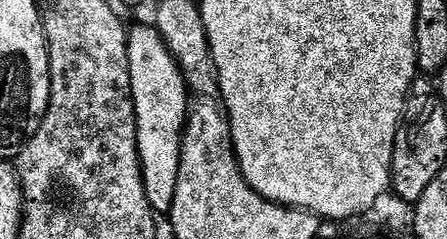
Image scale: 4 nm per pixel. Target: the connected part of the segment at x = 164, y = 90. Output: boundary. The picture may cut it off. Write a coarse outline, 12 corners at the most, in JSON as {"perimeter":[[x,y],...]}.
{"perimeter":[[156,26],[128,28],[147,201],[172,212],[189,120]]}

